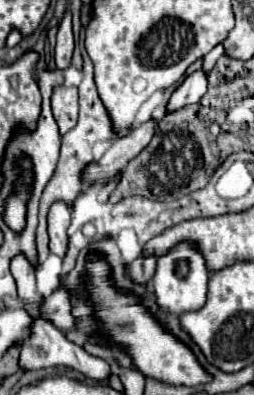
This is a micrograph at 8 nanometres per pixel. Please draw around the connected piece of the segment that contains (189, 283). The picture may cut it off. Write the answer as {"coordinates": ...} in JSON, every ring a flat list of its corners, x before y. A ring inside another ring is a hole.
{"coordinates":[[183,240,179,244,175,244,167,254,163,254,157,260,157,272,153,276,153,288,157,294,157,304,163,310,169,310,175,314,181,314,185,310,199,310,207,298,209,274,211,274,211,270,207,268,207,262,205,262,205,258,199,252,195,242]]}

